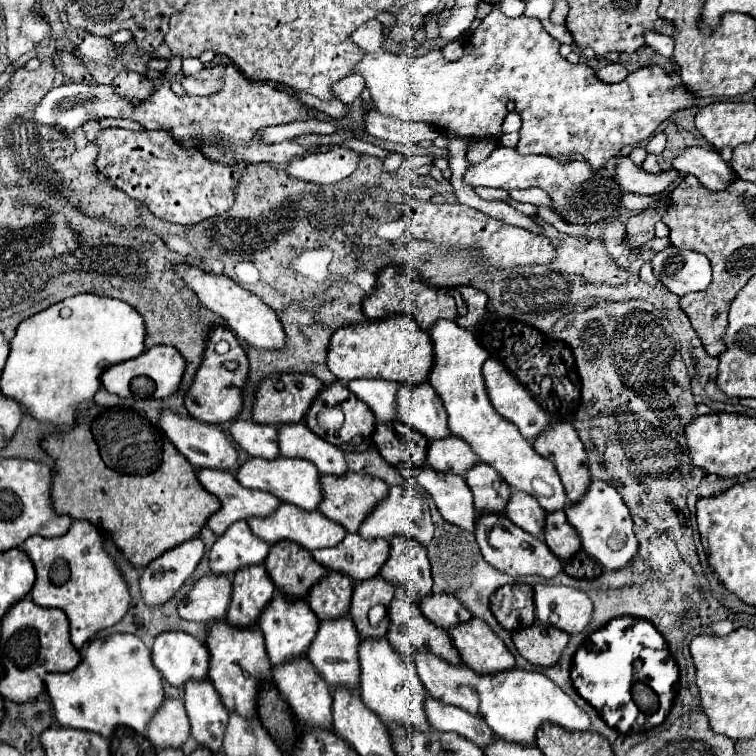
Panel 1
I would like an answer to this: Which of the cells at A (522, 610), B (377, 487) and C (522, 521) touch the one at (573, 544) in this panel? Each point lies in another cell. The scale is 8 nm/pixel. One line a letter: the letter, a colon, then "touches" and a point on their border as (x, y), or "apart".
A: apart
B: apart
C: touches (544, 526)

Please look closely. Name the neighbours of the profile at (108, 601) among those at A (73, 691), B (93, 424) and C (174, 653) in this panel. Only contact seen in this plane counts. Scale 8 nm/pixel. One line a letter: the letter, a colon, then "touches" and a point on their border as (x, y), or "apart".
A: touches (88, 642)
B: touches (91, 524)
C: apart

